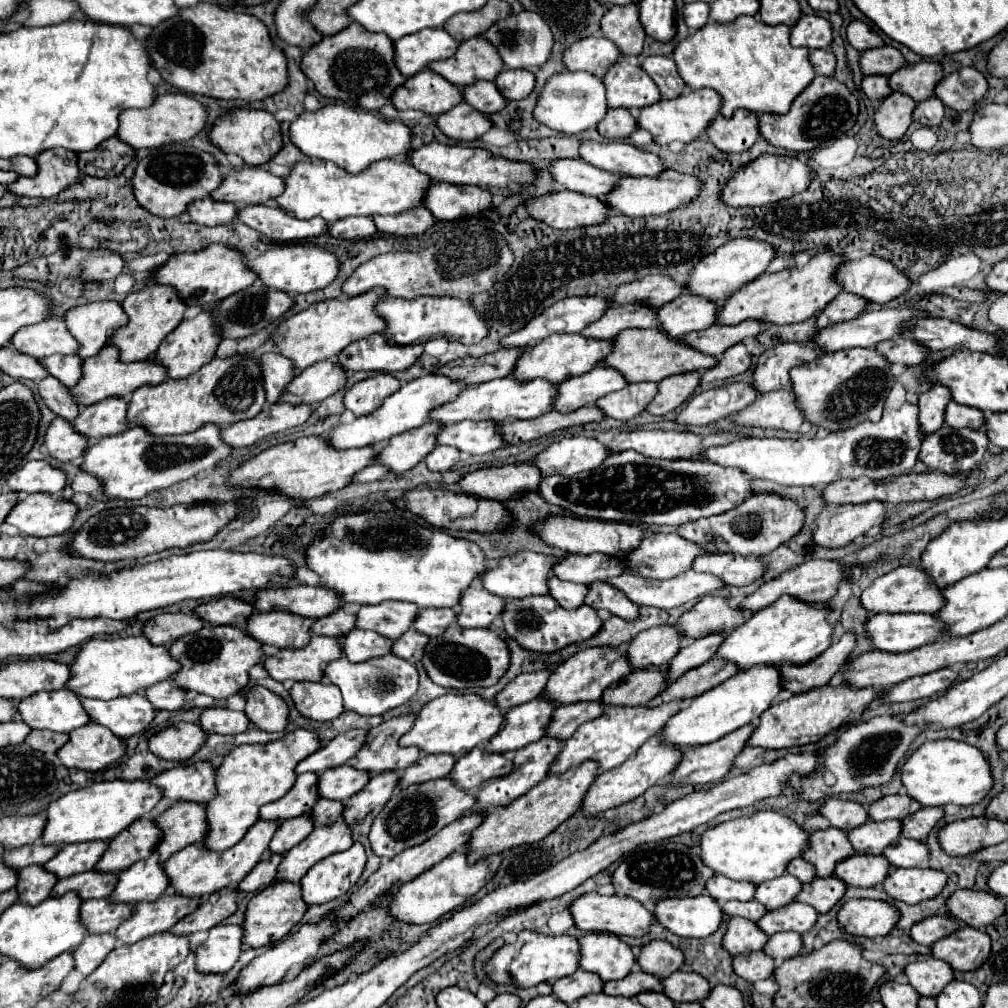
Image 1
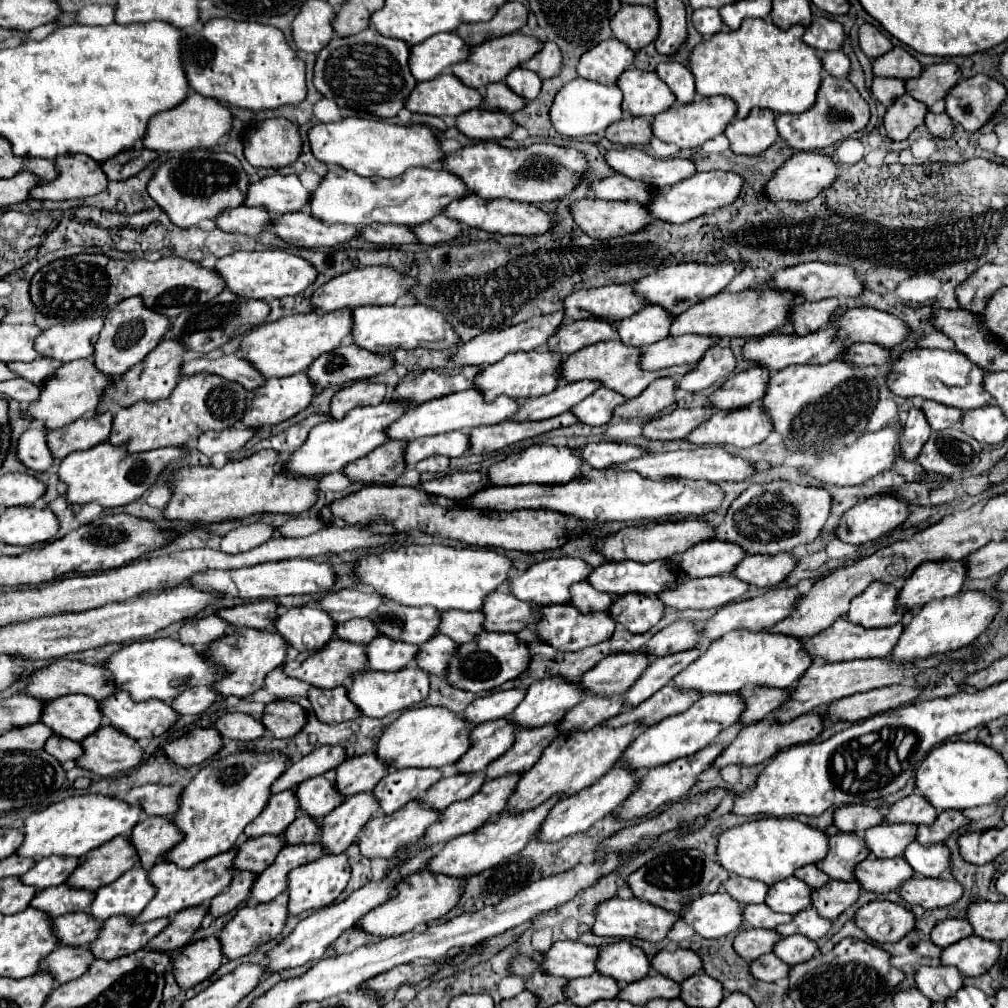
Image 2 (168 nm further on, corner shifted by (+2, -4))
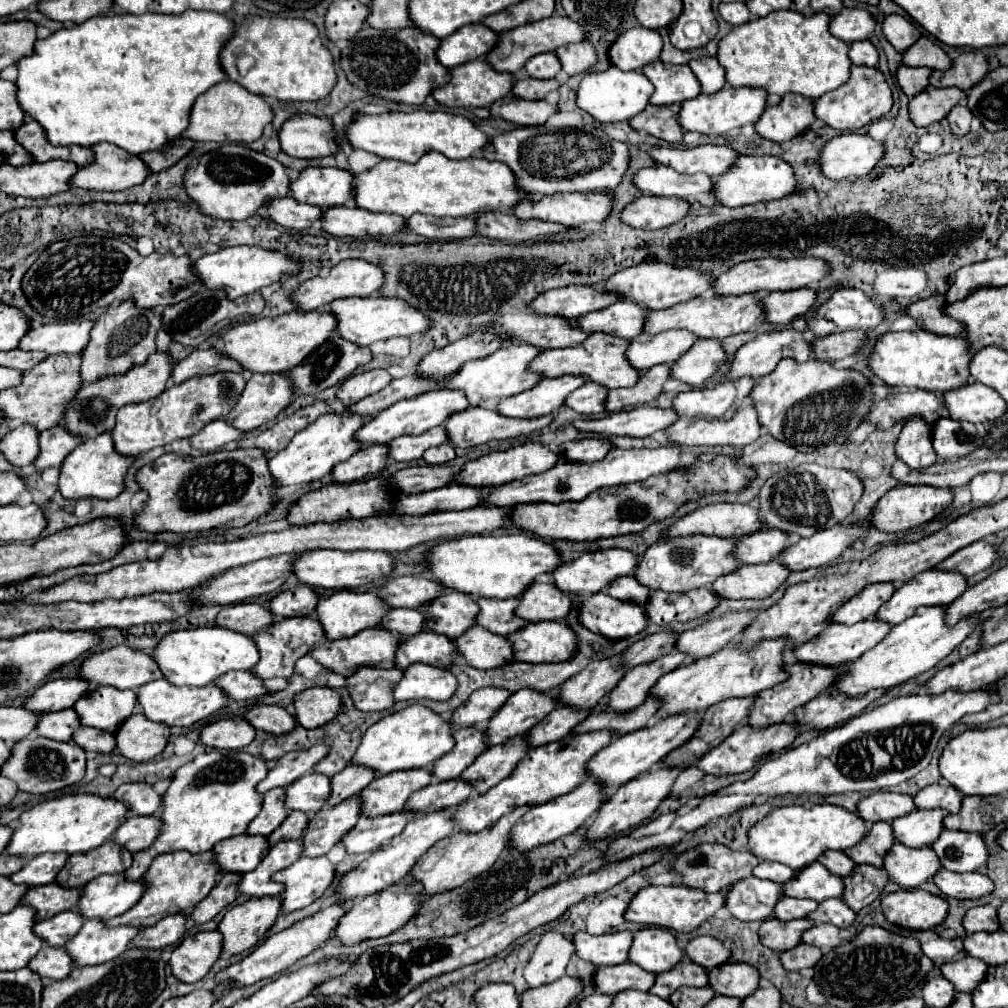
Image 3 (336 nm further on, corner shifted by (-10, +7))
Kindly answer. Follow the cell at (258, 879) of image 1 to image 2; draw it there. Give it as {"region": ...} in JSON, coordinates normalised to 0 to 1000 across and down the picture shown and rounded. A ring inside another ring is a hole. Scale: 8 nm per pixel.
{"region":[[[235,865],[235,867],[231,867],[231,873],[229,873],[227,881],[209,893],[209,897],[205,901],[205,909],[209,909],[209,911],[223,909],[223,907],[231,905],[239,895],[243,895],[245,887],[247,887],[247,883],[251,879],[253,869],[255,867],[251,867],[251,865]]]}

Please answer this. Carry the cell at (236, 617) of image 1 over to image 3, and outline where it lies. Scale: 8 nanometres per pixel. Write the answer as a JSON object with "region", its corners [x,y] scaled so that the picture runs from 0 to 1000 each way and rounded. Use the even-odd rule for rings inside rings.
{"region":[[[297,580],[293,584],[285,584],[275,588],[267,596],[267,606],[273,612],[293,612],[293,610],[309,610],[313,608],[314,590],[305,580]]]}

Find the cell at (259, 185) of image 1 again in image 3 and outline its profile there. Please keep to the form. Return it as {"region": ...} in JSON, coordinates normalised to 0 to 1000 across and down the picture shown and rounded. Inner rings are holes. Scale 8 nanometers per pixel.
{"region":[[[303,166],[297,176],[287,182],[287,195],[318,207],[344,203],[344,199],[350,199],[348,174],[350,172],[334,166]]]}

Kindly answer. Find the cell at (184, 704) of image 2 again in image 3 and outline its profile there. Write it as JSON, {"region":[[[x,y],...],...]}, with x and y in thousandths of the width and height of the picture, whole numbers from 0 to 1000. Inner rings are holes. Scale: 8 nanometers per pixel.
{"region":[[[229,666],[211,676],[215,684],[219,684],[231,695],[245,695],[259,691],[263,688],[261,676],[251,672],[247,666]]]}

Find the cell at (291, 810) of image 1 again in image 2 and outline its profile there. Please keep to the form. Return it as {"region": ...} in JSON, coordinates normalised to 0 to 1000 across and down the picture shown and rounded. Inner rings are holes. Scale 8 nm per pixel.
{"region":[[[291,784],[271,788],[265,796],[265,802],[243,821],[245,831],[255,831],[263,827],[279,827],[295,808],[295,794]]]}

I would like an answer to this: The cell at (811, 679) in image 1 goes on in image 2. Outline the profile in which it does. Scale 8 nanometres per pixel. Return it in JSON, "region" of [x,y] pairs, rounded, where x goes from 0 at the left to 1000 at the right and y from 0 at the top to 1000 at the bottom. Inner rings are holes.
{"region":[[[737,683],[733,687],[735,694],[739,696],[739,704],[733,712],[733,718],[747,718],[757,714],[767,706],[767,702],[773,702],[781,694],[783,685],[769,685],[769,683]]]}

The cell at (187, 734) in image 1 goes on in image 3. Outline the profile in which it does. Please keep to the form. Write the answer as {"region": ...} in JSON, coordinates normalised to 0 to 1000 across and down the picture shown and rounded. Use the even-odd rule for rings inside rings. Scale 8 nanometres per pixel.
{"region":[[[227,711],[227,713],[217,713],[209,719],[205,719],[199,725],[197,735],[205,741],[235,743],[235,741],[247,739],[251,735],[253,727],[255,725],[249,719],[245,719],[245,715],[241,711]]]}

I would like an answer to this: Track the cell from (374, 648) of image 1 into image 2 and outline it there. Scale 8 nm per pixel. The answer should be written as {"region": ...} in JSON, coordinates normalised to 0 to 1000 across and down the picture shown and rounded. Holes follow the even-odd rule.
{"region":[[[374,631],[364,641],[364,653],[366,653],[364,659],[370,665],[392,667],[392,665],[404,663],[412,655],[412,647],[416,647],[416,641],[400,639],[384,631]]]}

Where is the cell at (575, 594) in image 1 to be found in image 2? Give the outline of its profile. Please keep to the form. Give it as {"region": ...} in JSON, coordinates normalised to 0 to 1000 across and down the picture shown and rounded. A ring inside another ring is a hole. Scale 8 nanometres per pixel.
{"region":[[[574,577],[566,581],[566,589],[568,589],[568,601],[574,603],[576,607],[584,607],[584,605],[596,605],[596,607],[604,607],[606,599],[608,599],[608,591],[602,587],[596,587],[592,583],[588,583],[584,577]]]}

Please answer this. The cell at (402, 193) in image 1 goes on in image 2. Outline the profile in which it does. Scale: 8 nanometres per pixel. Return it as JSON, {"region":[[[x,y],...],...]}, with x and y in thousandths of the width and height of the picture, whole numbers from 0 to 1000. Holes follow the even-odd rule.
{"region":[[[408,167],[390,179],[364,179],[352,175],[352,171],[334,169],[324,171],[316,187],[309,192],[309,212],[324,222],[352,222],[356,226],[364,222],[404,222],[416,224],[438,212],[449,198],[465,192],[461,181],[443,169]]]}

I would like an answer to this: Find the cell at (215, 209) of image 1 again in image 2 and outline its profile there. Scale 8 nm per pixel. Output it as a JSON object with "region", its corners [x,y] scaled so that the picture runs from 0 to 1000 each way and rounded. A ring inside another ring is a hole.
{"region":[[[237,204],[231,208],[221,210],[213,222],[223,230],[235,230],[245,234],[257,234],[265,224],[269,224],[269,212],[265,212],[261,206],[249,206],[249,204]]]}

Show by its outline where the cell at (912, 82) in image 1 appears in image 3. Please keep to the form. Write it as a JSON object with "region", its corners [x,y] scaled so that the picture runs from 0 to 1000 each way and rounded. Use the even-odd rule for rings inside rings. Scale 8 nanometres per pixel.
{"region":[[[959,51],[945,59],[941,70],[926,70],[922,82],[926,86],[949,86],[953,90],[961,90],[963,84],[973,80],[981,70],[979,59],[973,51]]]}

